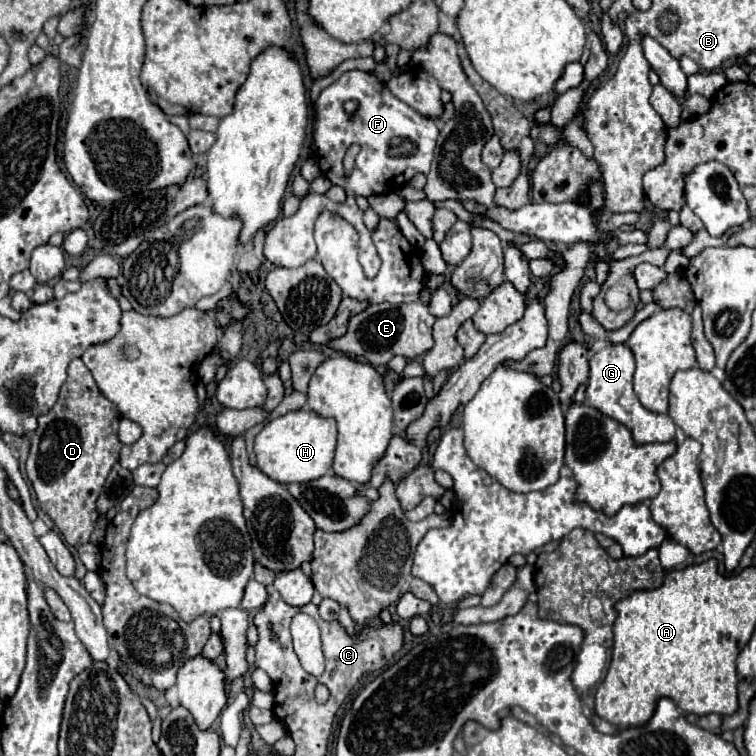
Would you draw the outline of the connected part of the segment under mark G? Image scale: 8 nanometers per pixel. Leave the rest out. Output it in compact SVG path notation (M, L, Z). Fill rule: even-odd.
M612 344L602 348L590 358L590 378L586 386L586 402L594 408L598 408L602 414L618 420L620 424L626 424L630 428L634 440L638 444L648 442L670 442L674 440L676 424L670 420L668 414L656 414L646 410L634 390L632 390L632 374L634 374L634 354L624 344Z

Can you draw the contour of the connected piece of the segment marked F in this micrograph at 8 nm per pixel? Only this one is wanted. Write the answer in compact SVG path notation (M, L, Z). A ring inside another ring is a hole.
M344 72L336 82L326 86L316 100L314 142L318 148L318 164L322 174L332 184L338 184L346 190L346 196L352 192L356 196L396 192L418 172L428 174L436 138L436 122L398 100L372 72ZM348 100L358 102L354 112L344 110L344 102ZM352 144L358 144L360 152L356 156L354 170L346 174L342 168L342 158Z

